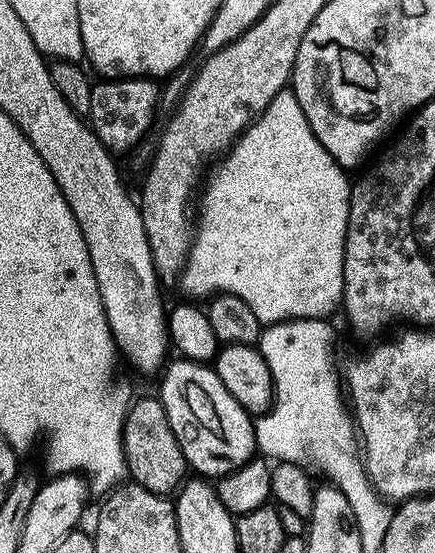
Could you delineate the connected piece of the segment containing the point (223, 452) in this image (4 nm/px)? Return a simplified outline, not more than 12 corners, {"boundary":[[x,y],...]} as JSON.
{"boundary":[[177,360],[159,397],[188,465],[253,461],[254,419],[212,365]]}

